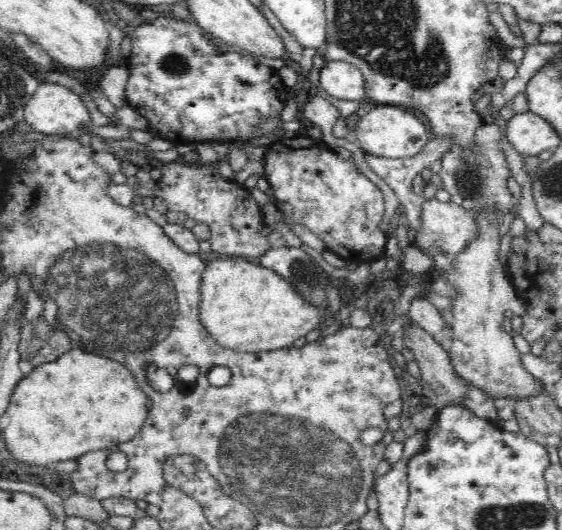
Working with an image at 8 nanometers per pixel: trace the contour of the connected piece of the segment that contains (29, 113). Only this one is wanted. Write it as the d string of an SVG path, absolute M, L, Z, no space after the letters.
M43 82L24 105L24 120L46 135L66 135L89 127L91 119L81 97L57 83Z

